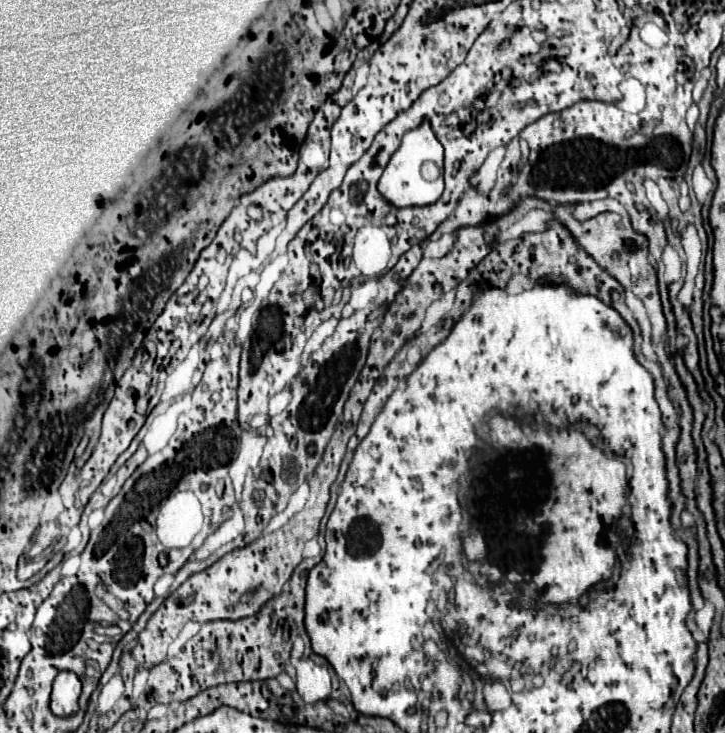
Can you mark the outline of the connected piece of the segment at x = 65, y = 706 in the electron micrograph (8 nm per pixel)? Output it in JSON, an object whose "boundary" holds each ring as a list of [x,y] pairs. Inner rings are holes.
{"boundary":[[[63,671],[57,675],[53,683],[53,699],[51,699],[51,711],[55,715],[71,715],[77,711],[77,699],[81,695],[81,681],[75,673]]]}

